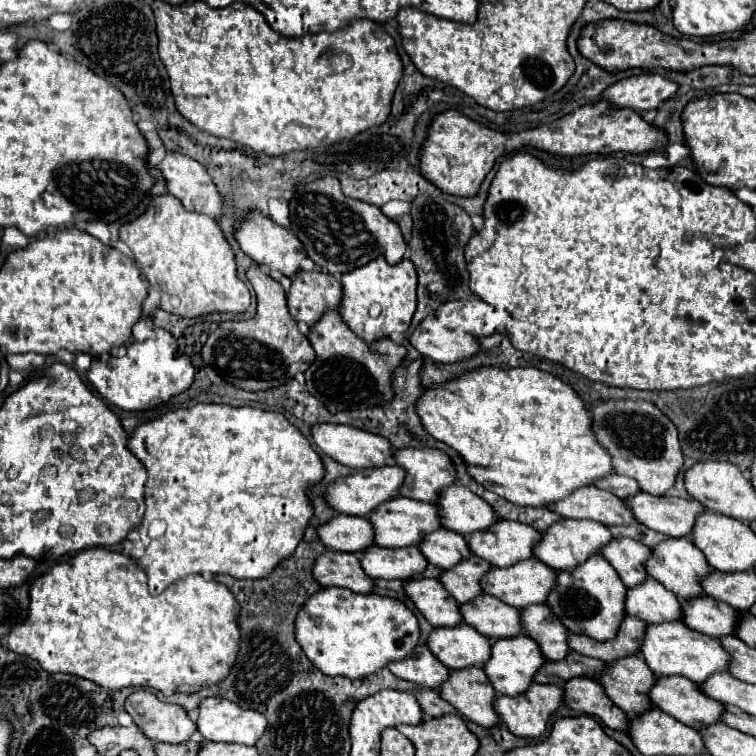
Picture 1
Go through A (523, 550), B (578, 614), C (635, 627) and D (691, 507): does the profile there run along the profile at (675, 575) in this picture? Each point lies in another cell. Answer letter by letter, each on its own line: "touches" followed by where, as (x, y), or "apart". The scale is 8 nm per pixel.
A: apart
B: apart
C: apart
D: touches (680, 536)

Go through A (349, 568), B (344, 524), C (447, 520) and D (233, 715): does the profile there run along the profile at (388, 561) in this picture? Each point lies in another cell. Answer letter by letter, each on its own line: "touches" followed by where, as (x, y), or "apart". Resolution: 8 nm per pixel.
A: touches (363, 570)
B: touches (366, 548)
C: apart
D: apart

